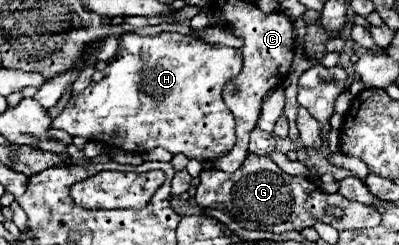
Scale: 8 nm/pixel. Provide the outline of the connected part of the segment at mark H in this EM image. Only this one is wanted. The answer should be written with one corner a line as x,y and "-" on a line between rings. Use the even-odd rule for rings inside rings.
125,32
119,38
117,56
111,58
103,70
103,80
91,82
81,94
73,96
51,126
65,130
71,136
103,142
127,152
141,154
161,146
171,154
181,152
187,158
205,162
219,156
221,152
227,152
227,148
235,144
235,118
231,116
231,110
227,110
221,92
223,86
239,74
241,66
243,56
239,48
207,46
201,40
193,40
191,36
177,32
159,32
153,36

